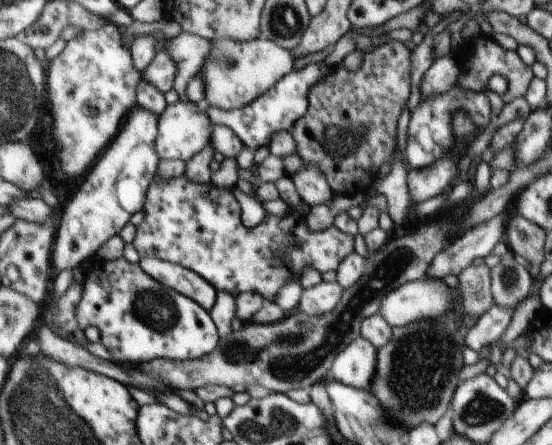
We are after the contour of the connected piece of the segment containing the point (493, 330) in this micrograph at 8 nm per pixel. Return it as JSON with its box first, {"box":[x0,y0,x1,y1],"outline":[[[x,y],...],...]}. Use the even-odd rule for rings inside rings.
{"box":[468,303,513,353],"outline":[[[494,303],[481,315],[476,324],[468,329],[472,349],[479,353],[485,346],[489,347],[494,341],[502,339],[506,327],[512,320],[513,311]]]}

